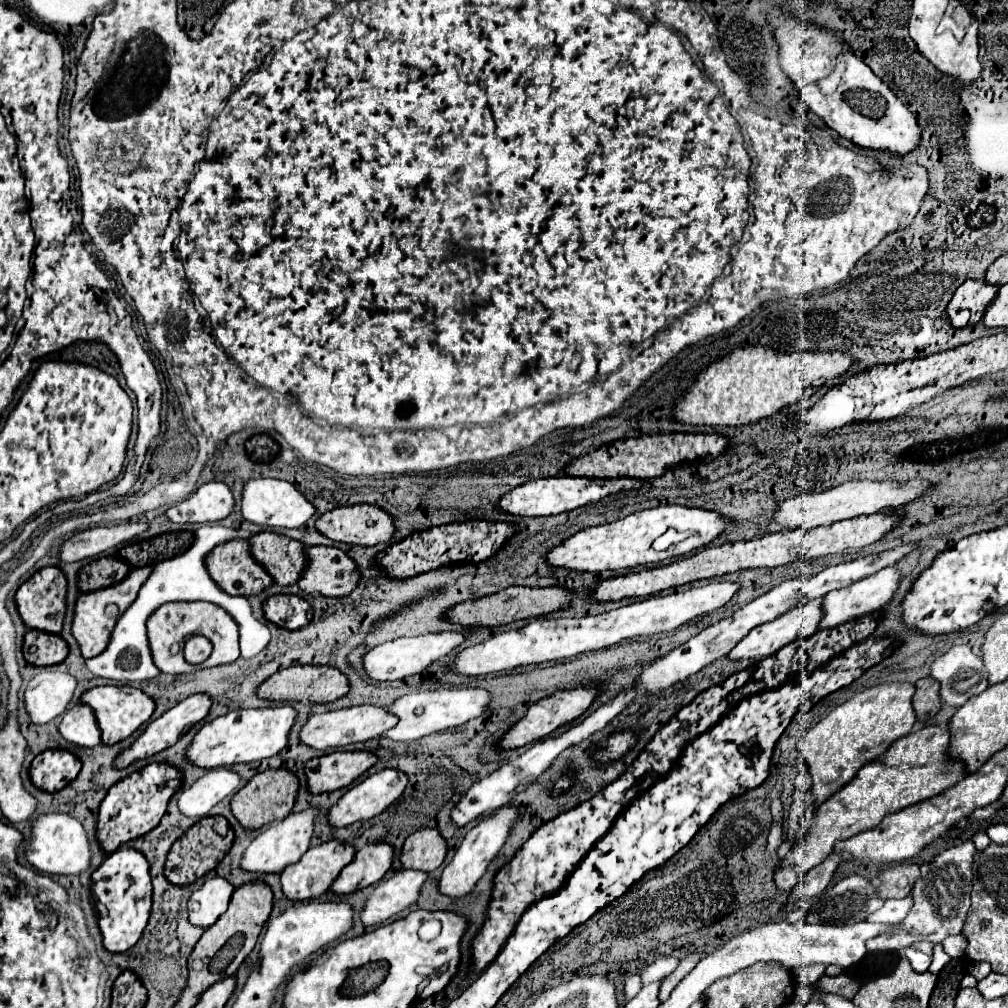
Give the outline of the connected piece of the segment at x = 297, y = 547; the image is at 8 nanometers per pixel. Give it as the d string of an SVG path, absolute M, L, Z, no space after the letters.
M258 533L250 539L254 559L278 585L296 585L306 569L306 545L276 533Z

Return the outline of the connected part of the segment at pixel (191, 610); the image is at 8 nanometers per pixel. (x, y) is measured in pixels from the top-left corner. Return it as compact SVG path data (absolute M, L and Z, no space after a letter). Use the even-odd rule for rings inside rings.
M190 601L190 603L166 603L156 609L156 613L148 619L148 639L150 639L150 651L154 657L156 667L162 673L170 675L182 675L182 673L194 673L196 669L206 669L206 667L216 667L216 665L226 665L232 663L240 657L240 647L238 647L238 627L236 621L218 605L214 603L204 603L204 601ZM190 635L204 635L212 641L214 651L202 665L188 665L184 661L182 649L184 641L190 639Z

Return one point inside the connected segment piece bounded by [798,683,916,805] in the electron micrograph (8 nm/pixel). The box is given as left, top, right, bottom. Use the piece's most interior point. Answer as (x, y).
(856, 732)

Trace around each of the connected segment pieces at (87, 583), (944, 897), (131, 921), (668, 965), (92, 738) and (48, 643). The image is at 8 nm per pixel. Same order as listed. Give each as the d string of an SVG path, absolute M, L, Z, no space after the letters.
M102 557L88 563L78 575L78 587L82 593L96 591L120 583L132 567L120 557Z
M964 841L958 847L942 851L932 863L922 865L922 875L916 881L912 889L914 907L908 913L908 917L902 921L904 929L900 933L884 933L874 939L870 939L868 951L896 951L902 953L916 941L930 941L930 943L942 943L950 935L962 933L968 909L970 909L970 889L972 889L972 865L976 847L972 841Z
M116 849L92 873L92 897L98 907L98 925L104 937L104 947L112 953L128 951L148 925L152 911L152 877L146 857L136 849Z
M662 957L662 959L654 961L654 963L642 973L644 985L646 985L646 983L652 983L652 981L658 981L658 979L662 979L662 977L668 977L668 975L676 969L678 963L680 963L680 959L676 959L676 957Z
M76 705L66 711L58 729L66 741L80 747L96 747L102 743L96 715L88 705Z
M28 629L24 637L24 657L38 667L56 665L68 657L68 643L60 635Z

